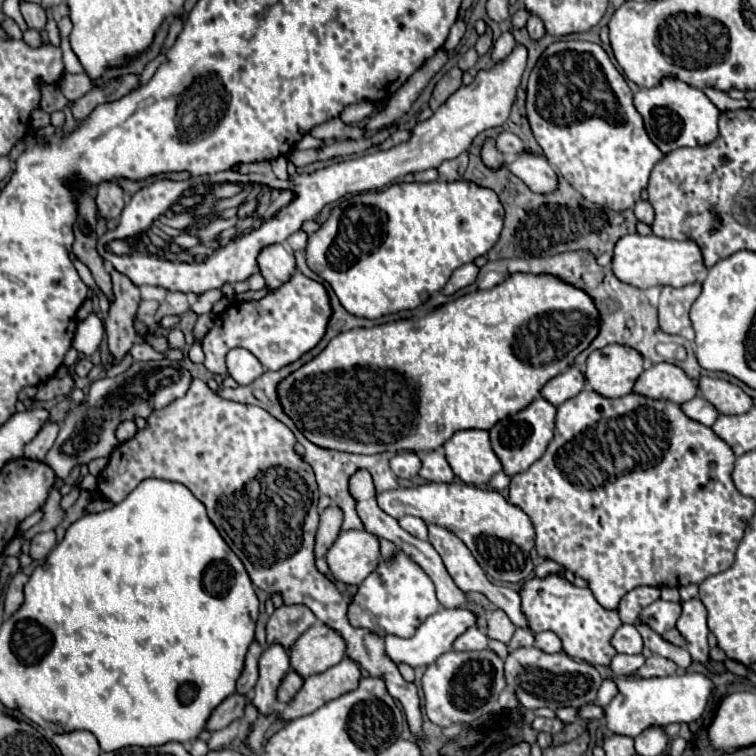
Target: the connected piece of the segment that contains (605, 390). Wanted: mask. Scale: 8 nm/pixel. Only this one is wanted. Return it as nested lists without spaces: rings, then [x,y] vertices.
[[[613,343],[589,355],[585,379],[603,397],[623,397],[633,391],[643,371],[645,359],[639,351]]]

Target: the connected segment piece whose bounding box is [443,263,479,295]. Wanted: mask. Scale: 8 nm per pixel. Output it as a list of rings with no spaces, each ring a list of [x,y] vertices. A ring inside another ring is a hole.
[[[467,263],[467,265],[459,267],[457,271],[453,271],[451,279],[449,279],[447,285],[443,287],[443,293],[445,293],[445,295],[453,295],[453,293],[457,293],[459,289],[463,289],[463,287],[475,283],[477,275],[479,275],[479,267],[477,267],[475,263]]]

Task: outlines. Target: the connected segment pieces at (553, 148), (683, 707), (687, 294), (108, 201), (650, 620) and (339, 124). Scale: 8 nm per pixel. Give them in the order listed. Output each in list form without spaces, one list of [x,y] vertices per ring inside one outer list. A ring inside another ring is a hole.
[[[557,41],[543,51],[527,83],[527,119],[547,161],[571,183],[571,187],[585,199],[613,211],[633,207],[641,191],[647,187],[653,165],[663,157],[649,139],[643,119],[633,107],[633,93],[625,77],[615,69],[603,47],[597,43]]]
[[[701,673],[653,677],[653,679],[611,679],[617,681],[617,695],[605,707],[607,727],[617,735],[637,737],[649,727],[667,727],[669,723],[697,721],[715,689],[713,681]]]
[[[699,283],[685,285],[681,289],[663,287],[659,301],[659,327],[669,335],[675,335],[681,329],[689,327],[691,325],[689,307],[699,297],[699,293],[701,293]]]
[[[101,181],[97,185],[97,207],[105,219],[115,219],[125,207],[125,191],[117,181]]]
[[[657,599],[655,603],[647,605],[639,613],[637,623],[645,623],[647,627],[651,627],[655,633],[661,635],[661,633],[673,629],[679,617],[681,617],[681,605],[679,603]]]
[[[339,117],[327,121],[327,123],[321,123],[317,127],[313,127],[309,133],[317,139],[337,139],[337,137],[358,139],[365,135],[365,129],[358,126],[345,125]]]

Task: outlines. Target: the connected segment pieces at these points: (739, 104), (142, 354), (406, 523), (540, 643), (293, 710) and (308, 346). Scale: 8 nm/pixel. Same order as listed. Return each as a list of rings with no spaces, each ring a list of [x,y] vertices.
[[[705,87],[703,89],[705,91],[705,95],[717,105],[717,109],[719,111],[729,111],[729,109],[747,109],[747,105],[749,105],[749,101],[747,99],[731,99],[725,91],[717,91],[717,89],[713,89],[713,87]]]
[[[135,341],[135,345],[131,347],[131,357],[135,361],[161,361],[161,359],[165,359],[165,355],[161,355],[159,351],[153,351],[153,347],[149,347],[149,343],[139,343],[139,341]]]
[[[405,515],[405,517],[397,519],[397,523],[399,523],[405,531],[409,531],[411,535],[415,535],[415,537],[419,537],[419,539],[427,539],[427,527],[425,527],[425,521],[423,521],[423,519],[417,519],[417,517],[413,517],[413,515]]]
[[[543,631],[535,635],[535,643],[539,649],[543,649],[545,653],[559,653],[561,651],[561,639],[551,633],[551,631]]]
[[[345,657],[341,663],[329,667],[327,671],[305,679],[301,691],[295,695],[295,699],[289,703],[289,707],[281,713],[281,717],[291,721],[297,717],[309,715],[315,709],[323,707],[325,703],[357,689],[361,677],[363,677],[361,667],[357,667],[357,663],[353,663],[353,659]]]
[[[297,271],[289,283],[267,293],[263,299],[233,303],[217,315],[213,327],[203,339],[203,365],[213,375],[227,375],[225,355],[235,347],[243,347],[251,351],[265,369],[279,371],[281,367],[295,363],[323,339],[329,325],[329,315],[333,315],[333,309],[323,283]]]

